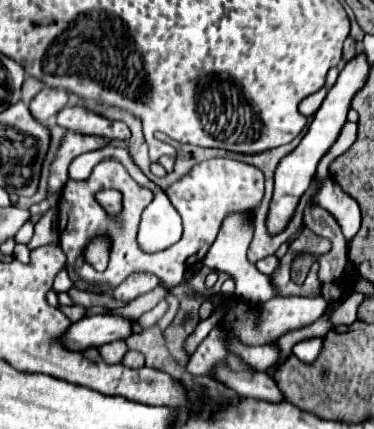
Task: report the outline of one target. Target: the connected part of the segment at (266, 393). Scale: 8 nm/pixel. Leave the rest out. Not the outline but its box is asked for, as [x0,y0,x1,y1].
[216,365,284,403]

